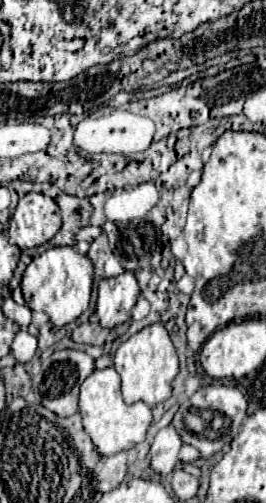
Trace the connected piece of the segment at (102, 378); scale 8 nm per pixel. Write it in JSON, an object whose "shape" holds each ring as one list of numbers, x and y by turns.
{"shape":[[113,366,105,370,95,370,83,384,79,392,79,414,83,418,83,428,91,436,97,452,101,456,113,456,115,452,129,450,145,440,147,428,151,424,151,408,143,402,127,406,121,398,119,374]]}

